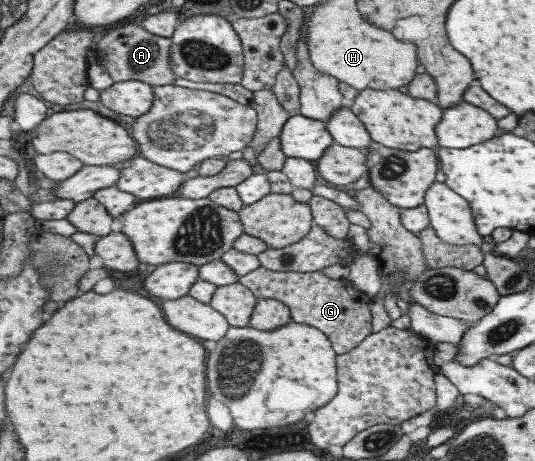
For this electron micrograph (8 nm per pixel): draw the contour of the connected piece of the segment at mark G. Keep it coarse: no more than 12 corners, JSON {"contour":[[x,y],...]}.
{"contour":[[321,271],[237,280],[316,328],[335,354],[371,334],[372,297]]}

